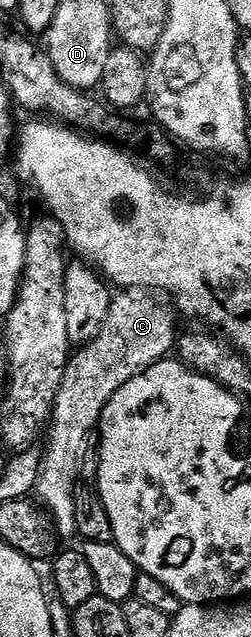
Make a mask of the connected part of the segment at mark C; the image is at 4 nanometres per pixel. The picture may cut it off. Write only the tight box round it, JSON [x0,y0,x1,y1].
[35,287,178,536]

